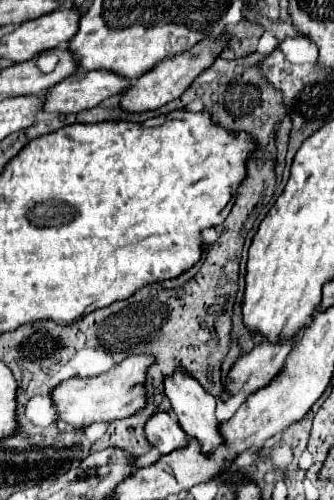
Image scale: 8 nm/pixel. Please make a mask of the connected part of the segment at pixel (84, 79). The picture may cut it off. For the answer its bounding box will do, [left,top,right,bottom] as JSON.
[44,70,130,112]

